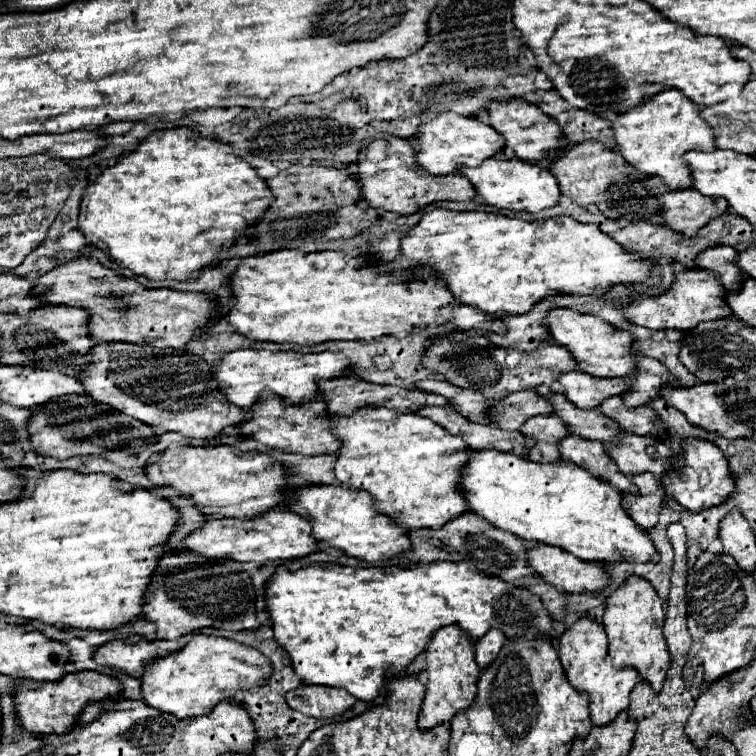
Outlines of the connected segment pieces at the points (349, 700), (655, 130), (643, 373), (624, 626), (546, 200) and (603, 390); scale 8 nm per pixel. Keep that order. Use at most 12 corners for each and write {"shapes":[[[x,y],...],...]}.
{"shapes":[[[312,686],[286,694],[290,708],[334,718],[356,704],[344,688]],[[680,90],[618,114],[626,162],[692,188],[686,152],[716,150],[716,134]],[[638,356],[636,376],[628,376],[628,408],[650,404],[664,386],[680,380],[664,364]],[[644,580],[608,598],[614,668],[660,692],[670,664],[662,600]],[[494,158],[464,168],[480,200],[512,212],[560,202],[546,164]],[[568,372],[558,380],[578,408],[630,390],[624,378]]]}

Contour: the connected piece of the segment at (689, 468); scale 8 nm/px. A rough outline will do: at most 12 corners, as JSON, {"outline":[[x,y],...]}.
{"outline":[[684,440],[684,468],[662,482],[690,512],[736,492],[726,456],[712,442]]}

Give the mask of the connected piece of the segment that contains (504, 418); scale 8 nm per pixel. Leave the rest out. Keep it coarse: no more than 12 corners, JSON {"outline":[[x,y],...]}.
{"outline":[[536,390],[512,392],[496,402],[490,420],[518,432],[528,418],[554,414]]}

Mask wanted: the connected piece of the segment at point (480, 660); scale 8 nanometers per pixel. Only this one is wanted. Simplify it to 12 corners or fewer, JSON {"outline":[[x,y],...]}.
{"outline":[[490,630],[476,646],[476,664],[484,670],[504,646],[506,636]]}

